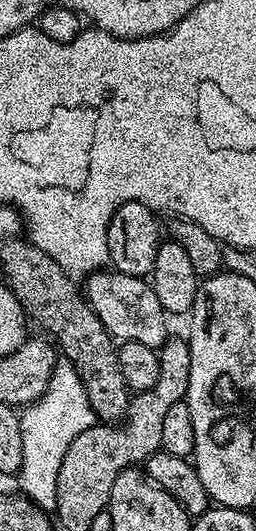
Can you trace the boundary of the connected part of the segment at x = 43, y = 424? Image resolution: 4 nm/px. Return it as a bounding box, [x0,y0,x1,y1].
[16,361,96,497]

